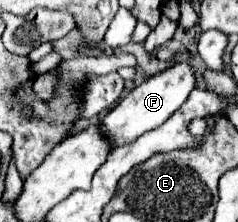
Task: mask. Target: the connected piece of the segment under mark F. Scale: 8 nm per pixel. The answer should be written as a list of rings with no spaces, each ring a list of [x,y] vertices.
[[[186,60],[174,62],[170,68],[154,74],[152,78],[148,78],[146,82],[136,86],[100,122],[102,130],[108,132],[108,138],[112,138],[110,140],[112,148],[120,146],[120,144],[126,144],[126,142],[132,142],[134,138],[138,138],[146,130],[154,130],[156,126],[164,124],[182,106],[182,102],[188,98],[188,94],[194,88],[196,88],[196,70]]]

